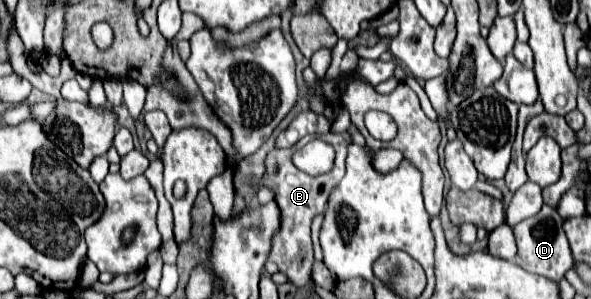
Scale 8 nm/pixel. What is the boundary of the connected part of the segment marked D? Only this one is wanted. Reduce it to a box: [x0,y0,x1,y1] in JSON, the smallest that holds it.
[515,207,573,281]

